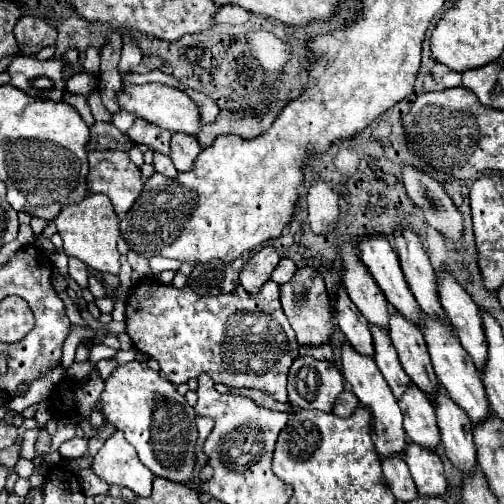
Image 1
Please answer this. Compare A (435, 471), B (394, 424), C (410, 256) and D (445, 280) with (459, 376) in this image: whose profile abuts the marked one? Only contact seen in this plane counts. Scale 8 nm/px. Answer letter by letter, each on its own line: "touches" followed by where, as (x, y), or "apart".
A: apart
B: apart
C: touches (435, 318)
D: touches (464, 348)

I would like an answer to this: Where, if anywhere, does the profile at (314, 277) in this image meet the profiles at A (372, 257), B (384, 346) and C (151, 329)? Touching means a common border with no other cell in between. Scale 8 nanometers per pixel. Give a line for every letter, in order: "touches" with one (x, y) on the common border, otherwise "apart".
A: apart
B: apart
C: touches (287, 317)

